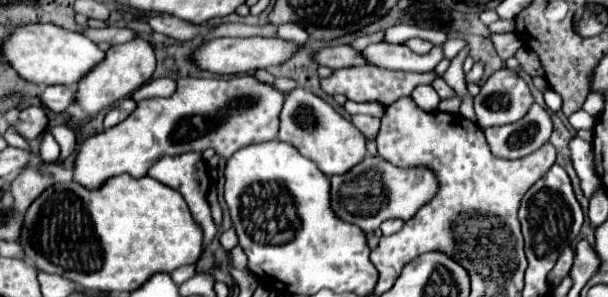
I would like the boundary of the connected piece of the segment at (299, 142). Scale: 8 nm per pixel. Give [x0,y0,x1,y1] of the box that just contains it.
[278,87,366,177]

